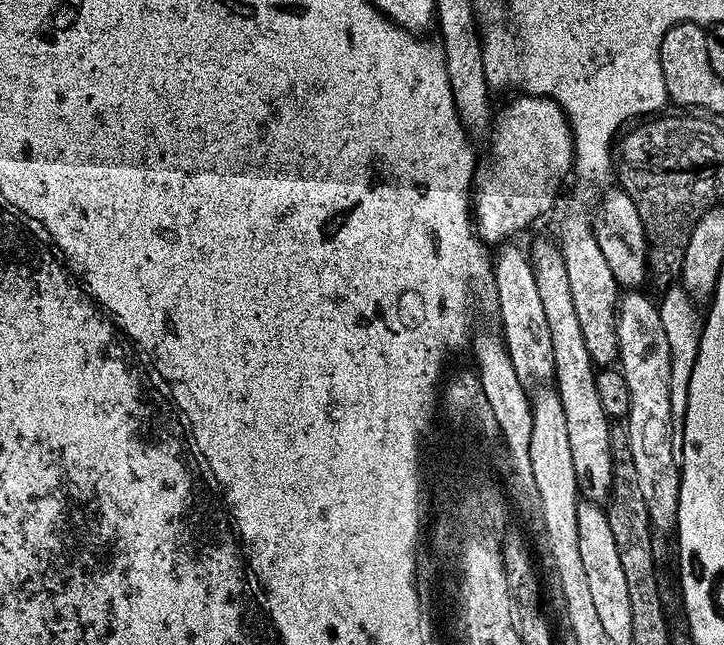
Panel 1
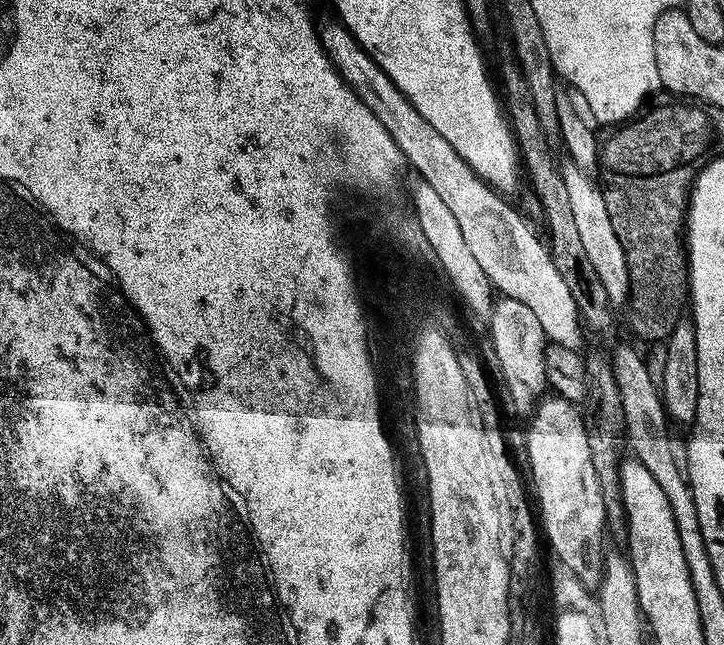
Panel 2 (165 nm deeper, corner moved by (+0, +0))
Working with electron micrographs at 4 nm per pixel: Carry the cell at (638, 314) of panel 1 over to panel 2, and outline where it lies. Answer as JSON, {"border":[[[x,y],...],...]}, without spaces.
{"border":[[[571,158],[559,165],[562,178],[566,182],[566,194],[570,198],[570,210],[574,213],[574,223],[578,226],[578,234],[582,238],[582,246],[590,258],[590,266],[594,266],[594,274],[598,274],[606,298],[614,306],[620,306],[628,299],[628,271],[626,270],[626,254],[622,254],[622,242],[618,242],[618,234],[614,234],[614,226],[610,226],[610,214],[606,214],[606,202],[600,186],[590,177],[585,169],[580,168]]]}

